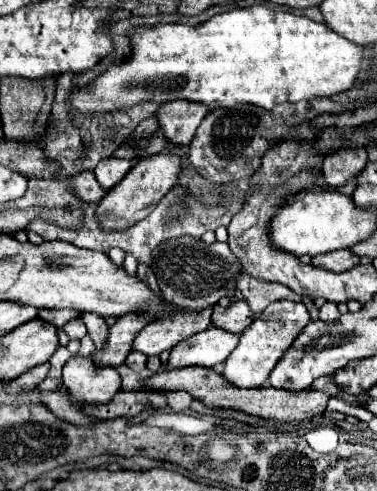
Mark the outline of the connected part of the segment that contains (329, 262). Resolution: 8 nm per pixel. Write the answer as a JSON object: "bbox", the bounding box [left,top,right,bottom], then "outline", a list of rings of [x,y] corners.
{"bbox":[311,249,359,273],"outline":[[[339,249],[339,251],[329,251],[323,255],[315,255],[311,261],[315,267],[333,271],[333,273],[343,273],[353,269],[353,265],[359,265],[359,257],[353,255],[349,249]]]}

